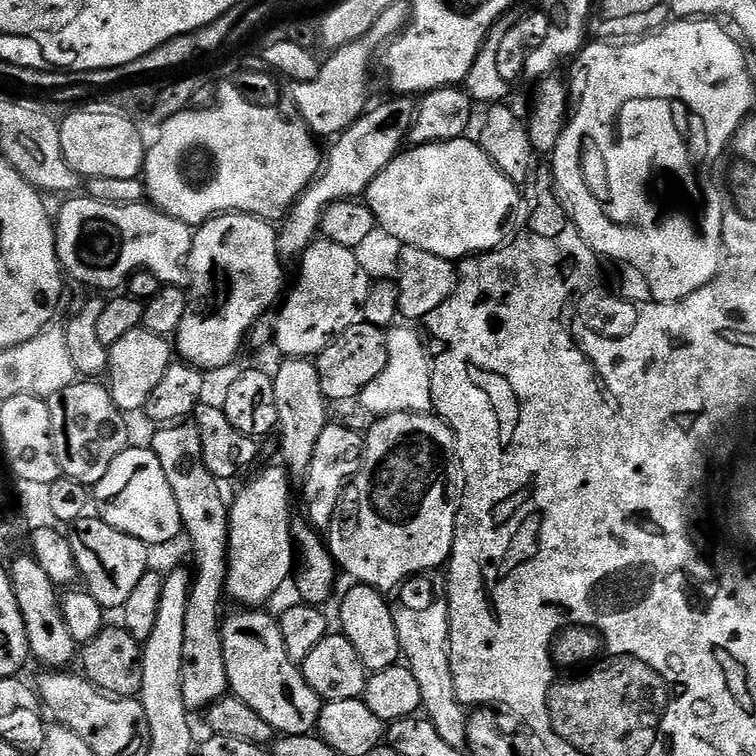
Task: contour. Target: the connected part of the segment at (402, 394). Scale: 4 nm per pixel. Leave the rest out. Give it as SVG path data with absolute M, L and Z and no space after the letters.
M392 326L387 329L388 333L388 361L386 370L362 390L358 397L358 404L361 409L369 412L369 417L379 418L398 414L399 412L423 412L425 414L433 411L432 395L430 394L430 352L422 339L421 333L415 332L415 327Z

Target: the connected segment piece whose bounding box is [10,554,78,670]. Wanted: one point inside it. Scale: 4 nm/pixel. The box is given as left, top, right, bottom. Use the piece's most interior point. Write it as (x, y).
(49, 642)

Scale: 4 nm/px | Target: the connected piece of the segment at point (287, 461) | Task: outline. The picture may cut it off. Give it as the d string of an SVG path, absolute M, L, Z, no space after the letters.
M284 358L281 361L280 369L272 376L274 403L278 406L280 456L284 459L281 461L289 477L302 478L308 473L314 446L318 446L318 437L330 423L330 404L322 394L320 375L311 359Z

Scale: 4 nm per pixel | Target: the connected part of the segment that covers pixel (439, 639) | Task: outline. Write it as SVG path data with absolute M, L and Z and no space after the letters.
M439 571L419 572L411 576L409 580L400 583L395 593L396 600L391 601L392 617L394 626L398 630L398 642L400 643L400 655L403 663L414 674L418 681L420 691L420 707L423 715L438 730L438 738L450 746L463 749L466 744L466 726L468 725L469 713L465 705L459 703L454 690L454 678L450 674L450 658L448 657L448 594L446 580Z

